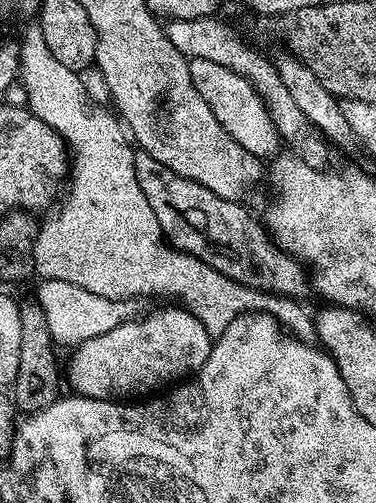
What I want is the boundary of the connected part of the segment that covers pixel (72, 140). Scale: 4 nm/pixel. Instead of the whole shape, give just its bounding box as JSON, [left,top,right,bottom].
[19,24,316,343]

